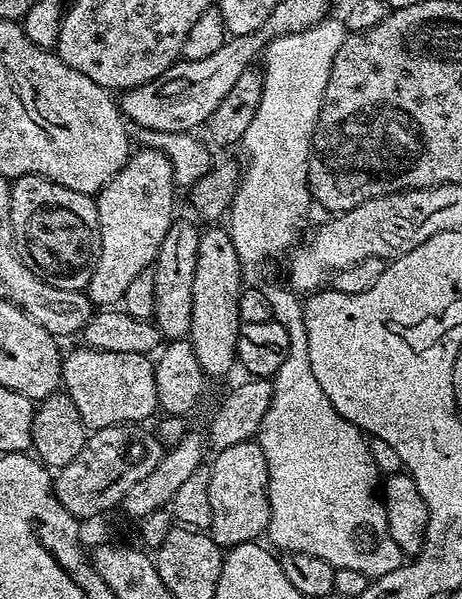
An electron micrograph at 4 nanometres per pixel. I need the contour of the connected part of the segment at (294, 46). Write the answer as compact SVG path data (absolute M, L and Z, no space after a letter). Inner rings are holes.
M328 19L300 33L281 35L270 41L263 50L261 101L257 107L257 115L253 115L253 123L249 123L249 131L245 131L241 140L241 146L247 152L247 166L243 165L239 174L239 186L236 187L225 228L231 234L233 247L237 250L239 268L243 270L243 285L270 297L273 320L281 323L285 331L289 331L289 355L285 355L285 363L281 363L274 375L272 401L261 419L257 434L261 451L265 451L267 494L271 508L266 536L271 537L270 544L276 550L312 553L325 559L336 569L350 567L353 571L361 571L368 579L374 579L398 569L404 564L405 555L397 547L397 543L393 543L393 535L389 535L387 530L379 490L381 474L371 464L368 438L362 429L346 421L333 407L333 403L329 403L329 399L325 399L325 391L321 391L317 378L313 376L313 367L309 363L309 335L305 335L303 301L293 295L290 288L282 289L277 282L270 281L262 269L262 265L274 253L296 244L300 236L299 228L303 225L303 212L309 207L312 208L311 192L307 186L311 136L323 106L323 96L329 83L333 59L337 59L337 51L341 51L341 43L347 35L348 30L342 20Z

